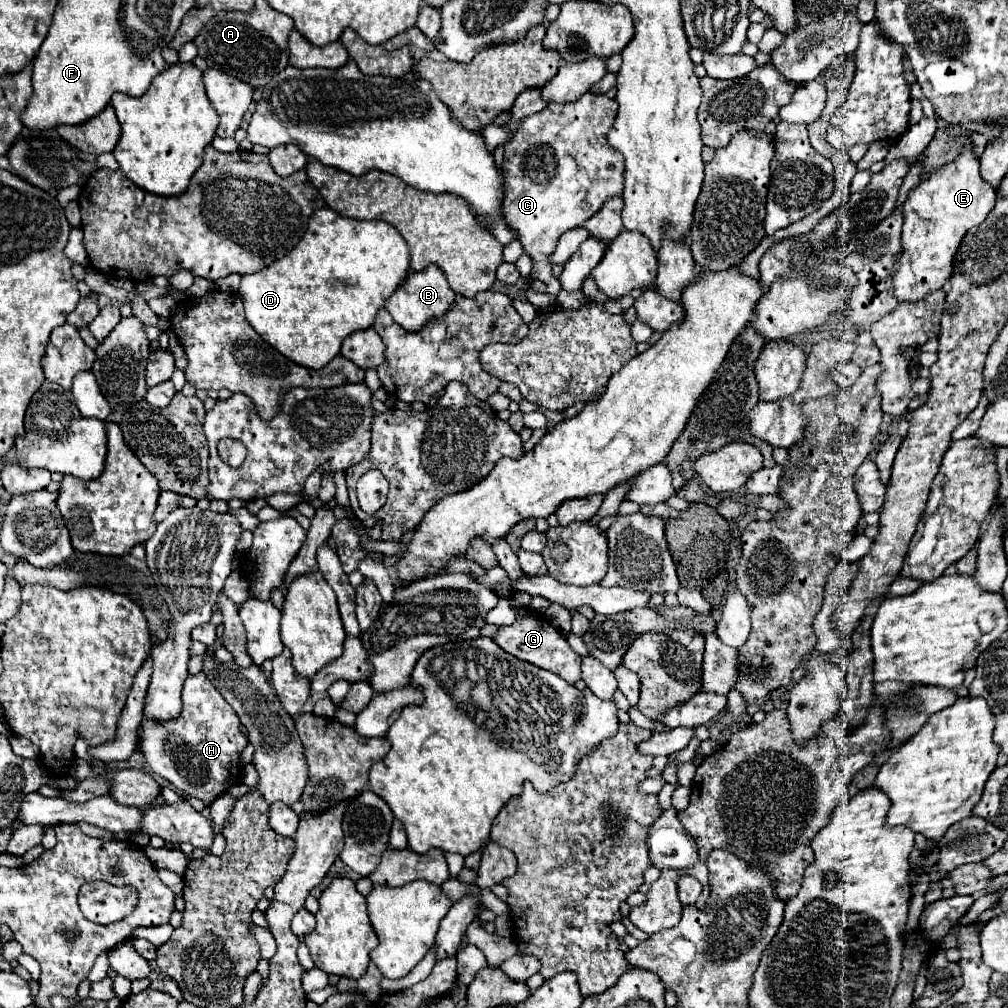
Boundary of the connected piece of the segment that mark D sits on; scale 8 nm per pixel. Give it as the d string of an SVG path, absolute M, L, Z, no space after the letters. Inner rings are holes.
M322 207L310 217L306 235L302 237L298 247L294 247L288 255L284 255L264 271L242 275L238 295L244 303L248 323L258 335L262 335L264 341L268 341L282 355L290 357L294 363L318 369L340 353L340 345L346 335L372 327L378 309L384 307L386 299L408 275L408 263L408 245L394 225L382 219L350 219L336 215L336 211L332 211L330 207Z

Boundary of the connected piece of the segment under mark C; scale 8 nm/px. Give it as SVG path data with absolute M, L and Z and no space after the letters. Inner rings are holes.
M588 91L572 103L550 103L546 109L528 115L520 121L518 129L504 145L506 155L502 169L506 175L506 221L518 233L518 241L524 245L524 253L528 253L534 259L530 277L544 281L548 285L548 295L552 299L556 299L562 289L558 279L552 277L552 269L546 267L546 255L550 255L554 243L558 243L562 233L582 227L584 221L596 215L610 197L620 197L624 191L624 159L604 141L614 123L616 113L618 103L614 99Z

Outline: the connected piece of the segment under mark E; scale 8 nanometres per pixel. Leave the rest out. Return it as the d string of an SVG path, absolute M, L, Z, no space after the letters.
M964 145L958 151L958 157L952 163L942 165L934 173L930 173L926 179L922 179L904 201L904 227L902 227L902 255L900 255L900 267L894 273L894 289L898 301L918 301L924 299L926 293L940 289L946 279L952 275L952 259L954 253L964 237L964 233L970 227L980 225L988 211L994 207L996 191L990 183L986 183L980 175L980 163L974 151L974 145Z

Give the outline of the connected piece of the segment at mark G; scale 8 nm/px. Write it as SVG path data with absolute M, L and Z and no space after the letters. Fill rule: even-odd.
M516 607L516 611L518 611L518 617L516 617L514 625L498 627L498 633L494 635L494 641L506 653L512 653L514 657L518 657L522 661L528 661L536 667L550 669L552 673L560 675L568 683L576 683L580 679L580 661L582 661L582 657L570 649L566 637L556 627L552 627L552 623L548 619L540 617L538 613L528 609L526 615L520 615L520 611L522 611L520 607Z

